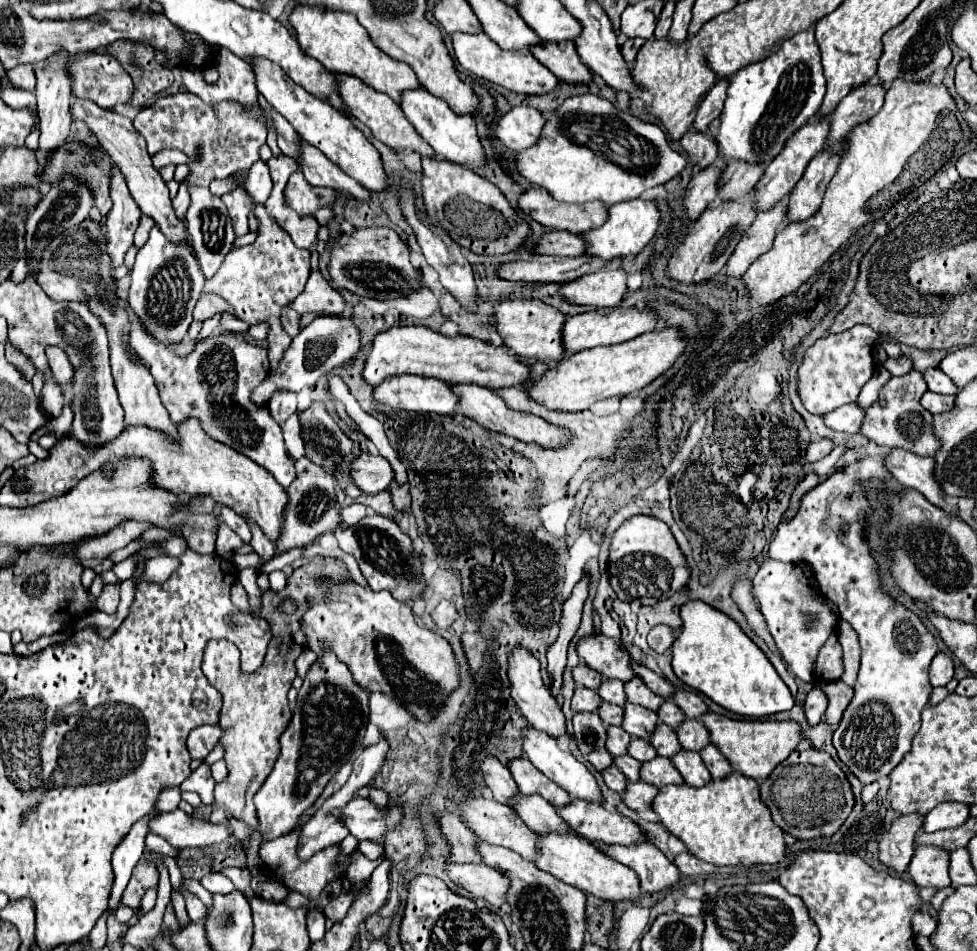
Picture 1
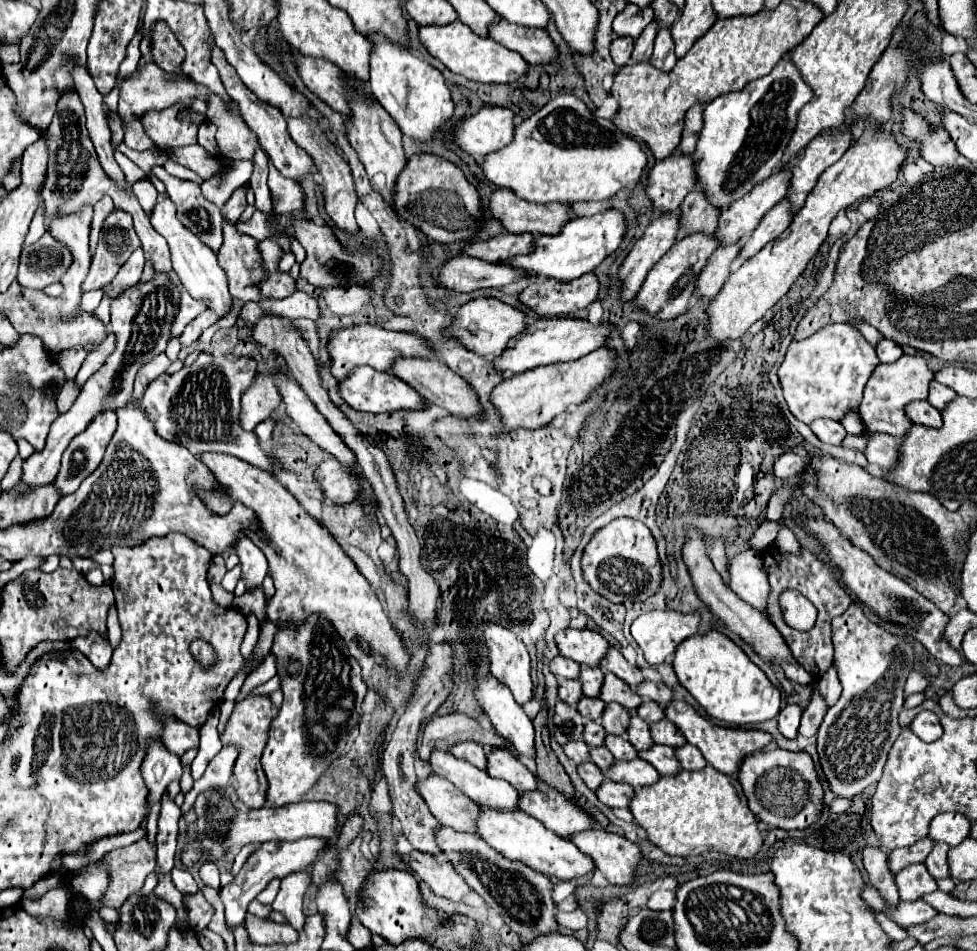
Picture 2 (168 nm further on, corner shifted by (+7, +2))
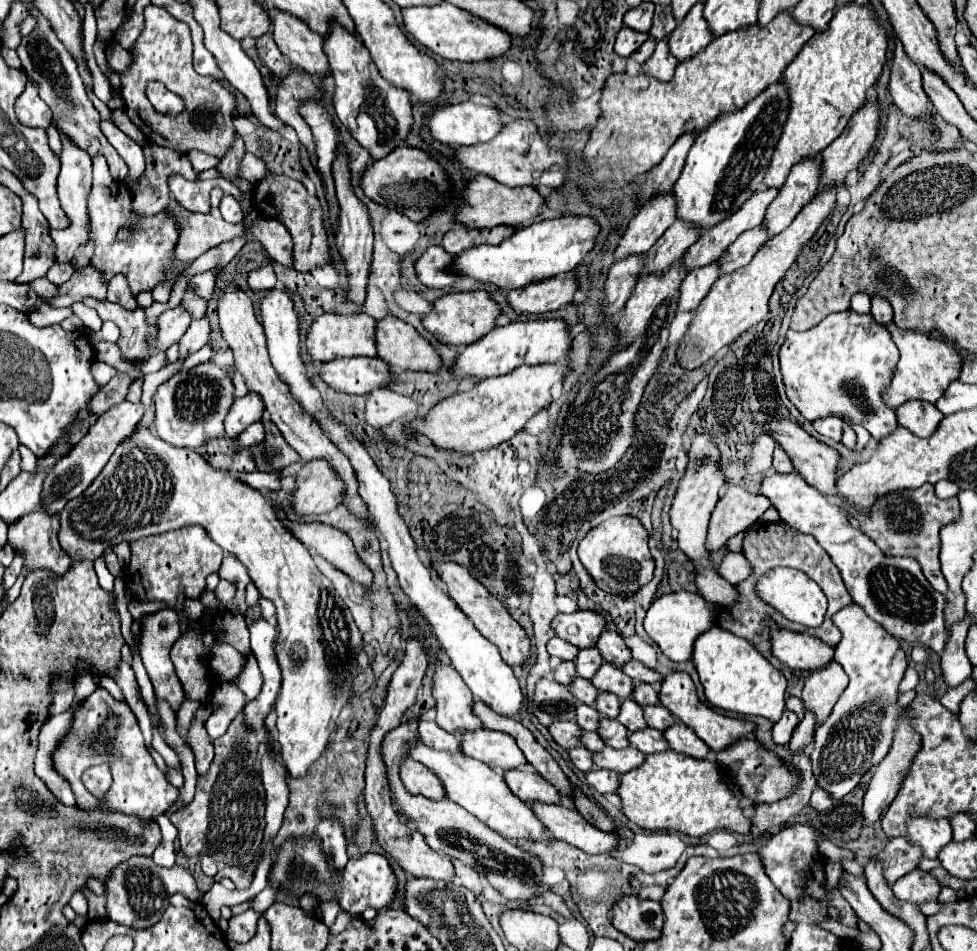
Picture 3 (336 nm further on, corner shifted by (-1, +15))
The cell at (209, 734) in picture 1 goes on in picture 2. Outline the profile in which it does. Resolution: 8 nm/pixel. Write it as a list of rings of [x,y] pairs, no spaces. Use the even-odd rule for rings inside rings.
[[[159,714],[159,722],[163,722],[163,734],[161,742],[171,754],[183,756],[189,748],[199,746],[199,728],[191,728],[185,722],[177,722],[177,718],[171,718],[167,714]]]

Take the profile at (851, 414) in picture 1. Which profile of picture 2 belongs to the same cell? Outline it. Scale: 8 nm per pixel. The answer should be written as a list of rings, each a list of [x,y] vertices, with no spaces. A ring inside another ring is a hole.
[[[819,418],[819,420],[815,420],[809,428],[813,430],[813,434],[815,434],[821,442],[825,442],[825,444],[833,444],[833,446],[841,444],[841,440],[847,436],[847,432],[845,432],[845,428],[843,428],[841,422],[827,420],[827,418]]]

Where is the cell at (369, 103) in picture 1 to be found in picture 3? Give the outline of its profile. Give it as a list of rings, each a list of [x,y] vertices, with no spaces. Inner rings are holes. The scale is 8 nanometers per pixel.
[[[261,3],[269,17],[273,19],[273,35],[281,53],[291,61],[291,65],[311,73],[311,75],[331,75],[327,55],[323,53],[323,37],[319,33],[311,33],[303,21],[295,21],[295,17],[287,17],[287,13],[279,13],[279,9],[269,9]]]

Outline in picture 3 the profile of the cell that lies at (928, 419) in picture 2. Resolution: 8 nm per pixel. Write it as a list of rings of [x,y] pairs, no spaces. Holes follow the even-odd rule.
[[[921,399],[903,403],[895,413],[899,417],[899,425],[917,433],[917,437],[929,437],[945,417],[933,403]]]

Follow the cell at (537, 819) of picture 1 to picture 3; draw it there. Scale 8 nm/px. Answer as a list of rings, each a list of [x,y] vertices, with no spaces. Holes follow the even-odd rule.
[[[421,719],[421,721],[419,721],[419,735],[421,735],[421,741],[423,741],[427,747],[431,747],[431,749],[439,749],[439,751],[463,755],[459,737],[447,733],[447,731],[441,729],[435,721],[425,721],[425,719]]]

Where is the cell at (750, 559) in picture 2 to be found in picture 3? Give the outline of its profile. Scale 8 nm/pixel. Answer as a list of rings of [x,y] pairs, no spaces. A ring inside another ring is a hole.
[[[727,553],[725,559],[721,561],[721,565],[717,567],[717,571],[733,585],[745,581],[751,573],[753,573],[753,567],[751,563],[747,561],[747,557],[743,557],[743,553]]]

